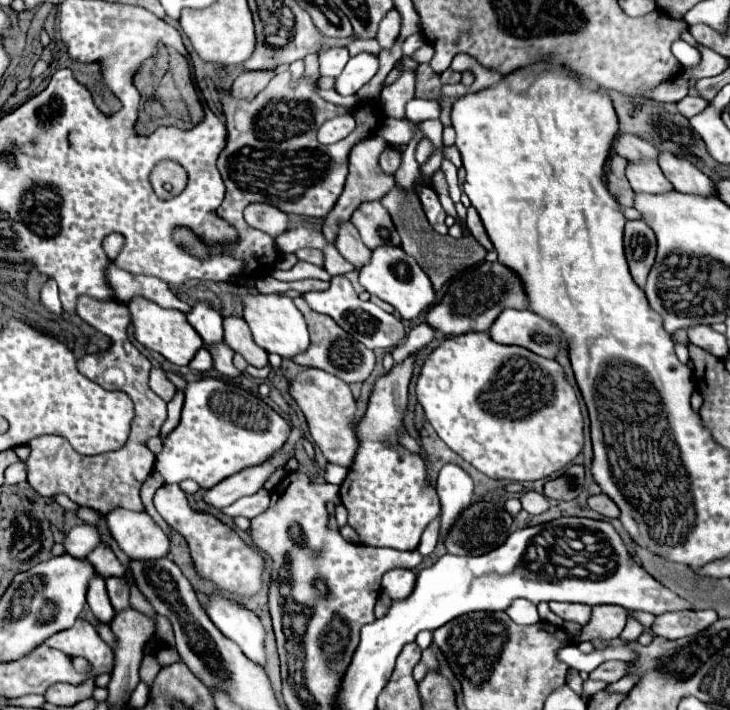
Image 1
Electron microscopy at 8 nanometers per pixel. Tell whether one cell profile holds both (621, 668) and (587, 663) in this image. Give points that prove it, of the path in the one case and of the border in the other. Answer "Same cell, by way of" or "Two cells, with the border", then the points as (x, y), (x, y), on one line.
Two cells, with the border (589, 674), (591, 674), (595, 669), (597, 669), (599, 665), (602, 665), (607, 661), (619, 660), (624, 662), (630, 662)

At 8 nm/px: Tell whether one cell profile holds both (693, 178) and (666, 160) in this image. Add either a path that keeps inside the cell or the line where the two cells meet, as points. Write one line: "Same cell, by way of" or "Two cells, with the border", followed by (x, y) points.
Same cell, by way of (680, 170)

